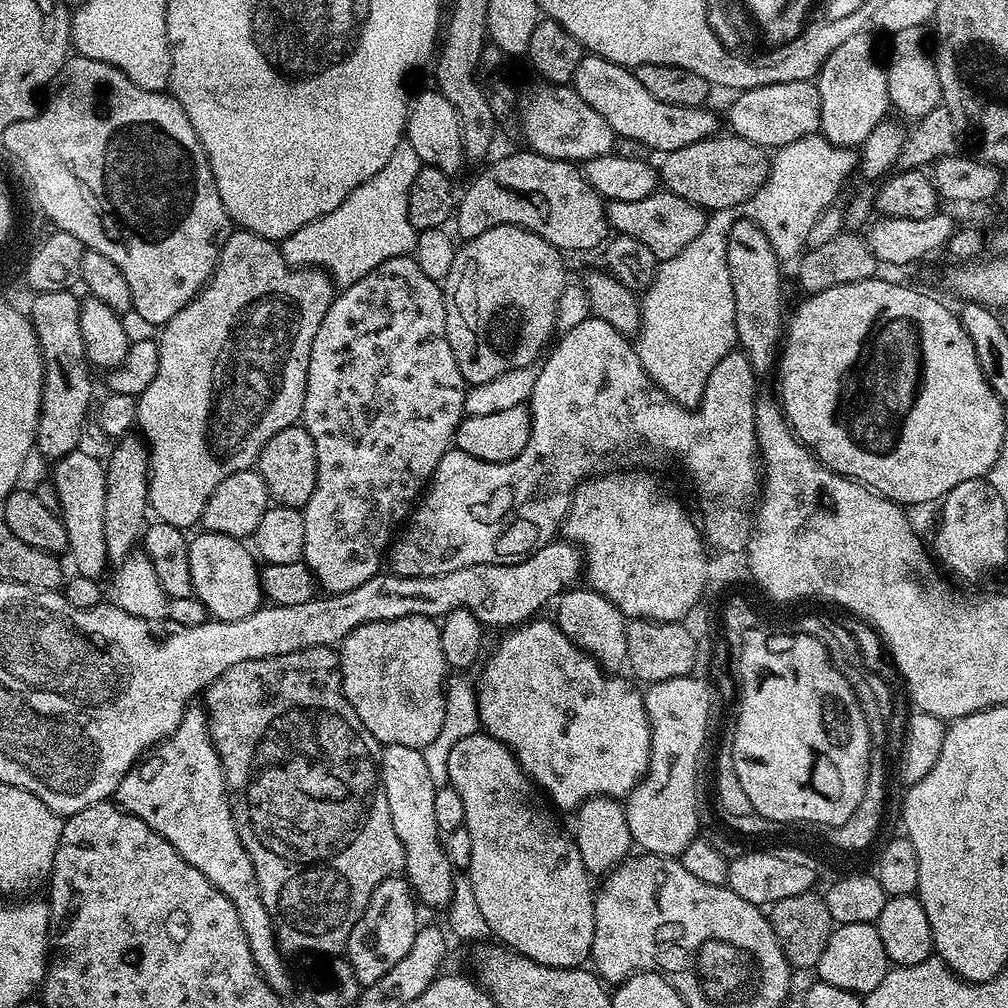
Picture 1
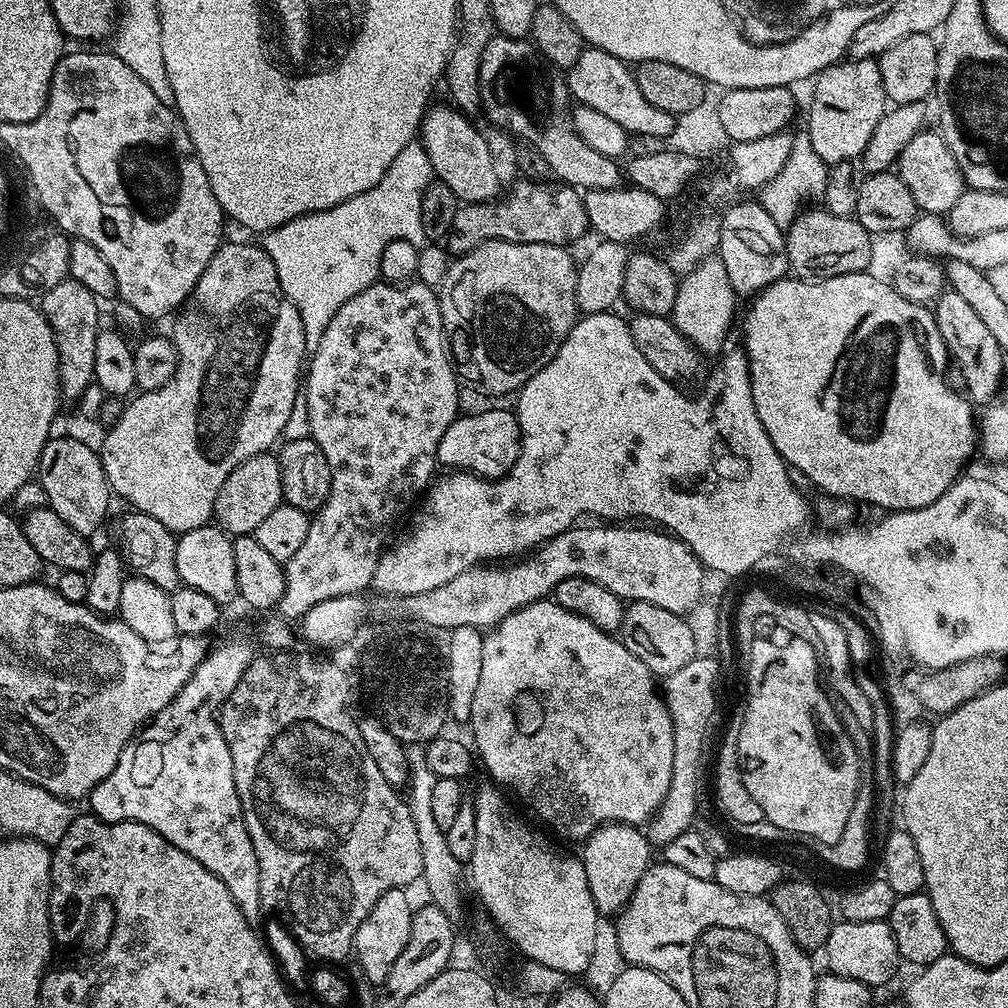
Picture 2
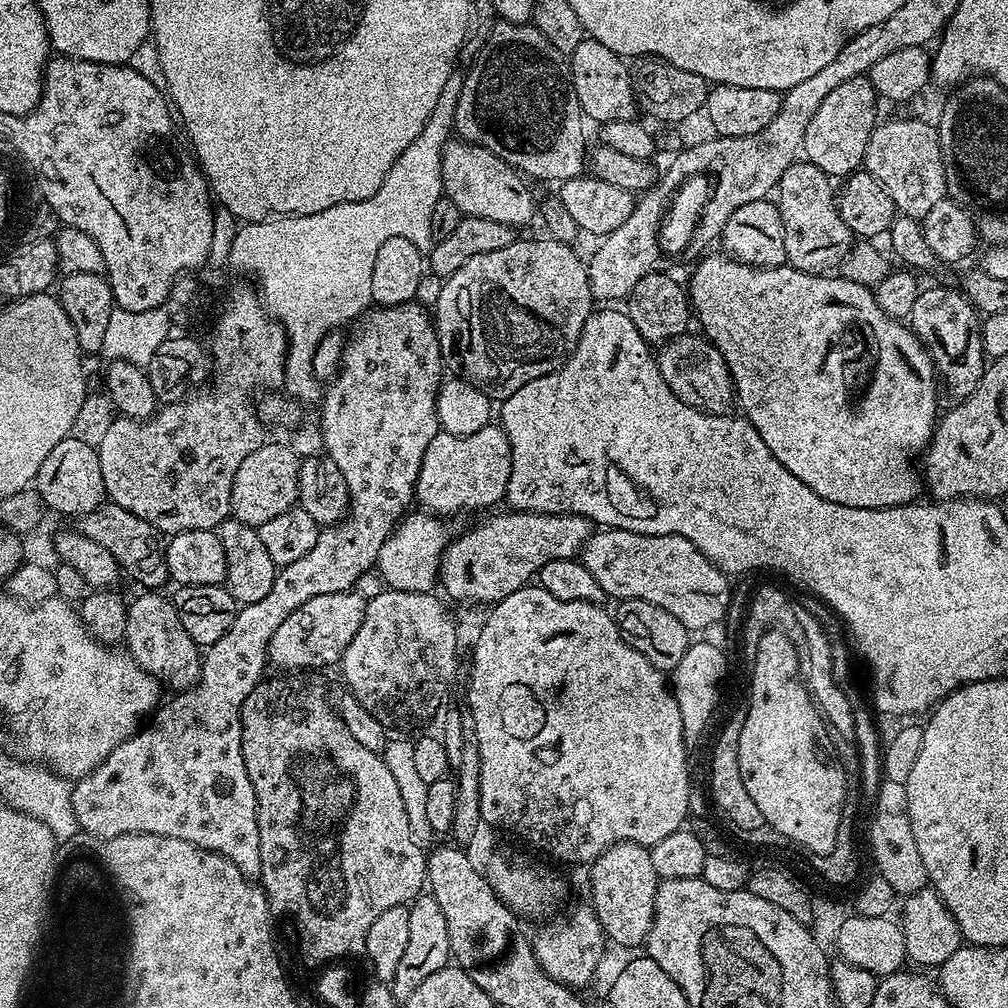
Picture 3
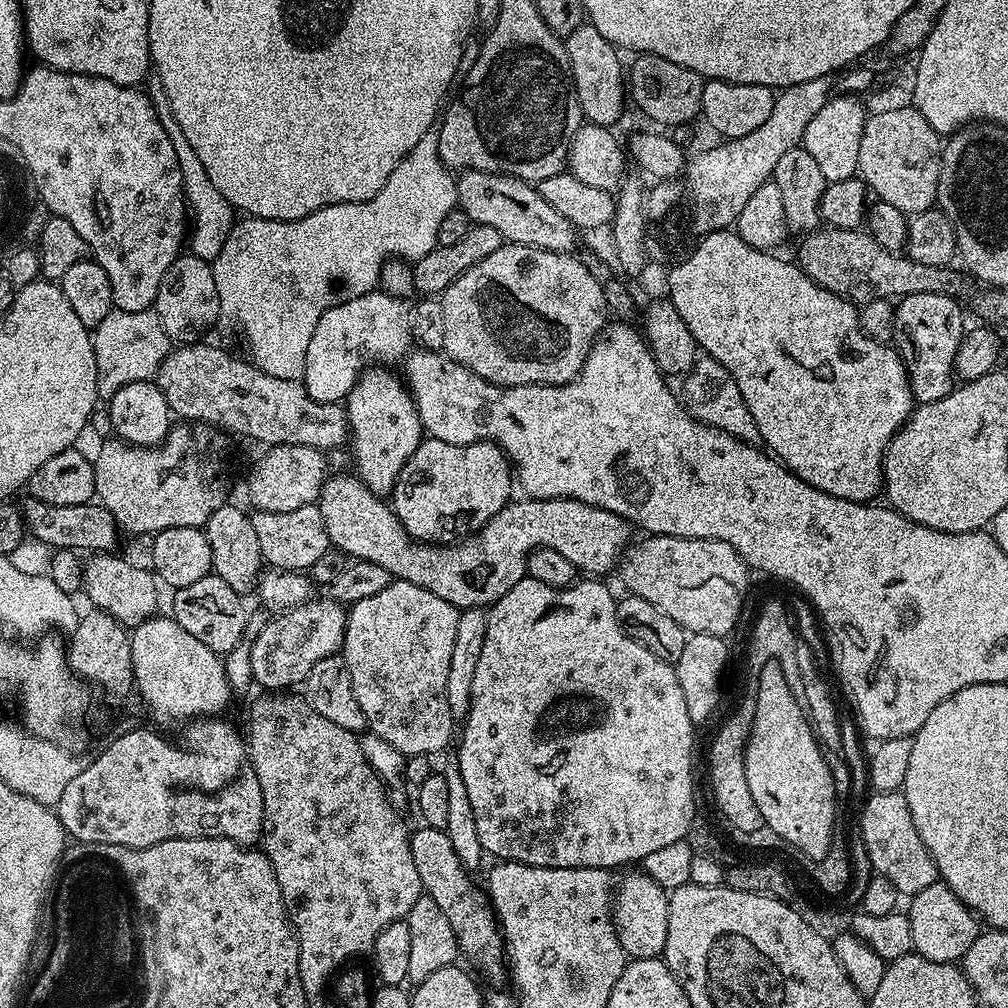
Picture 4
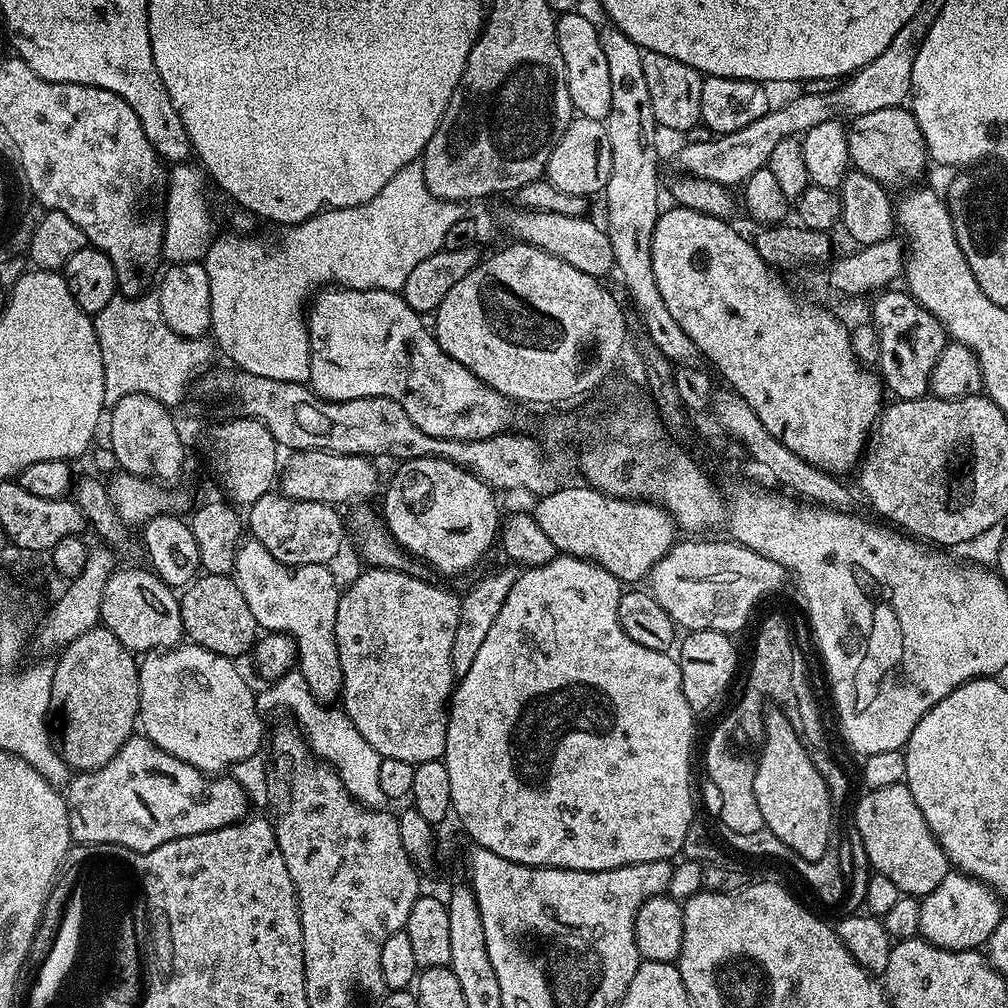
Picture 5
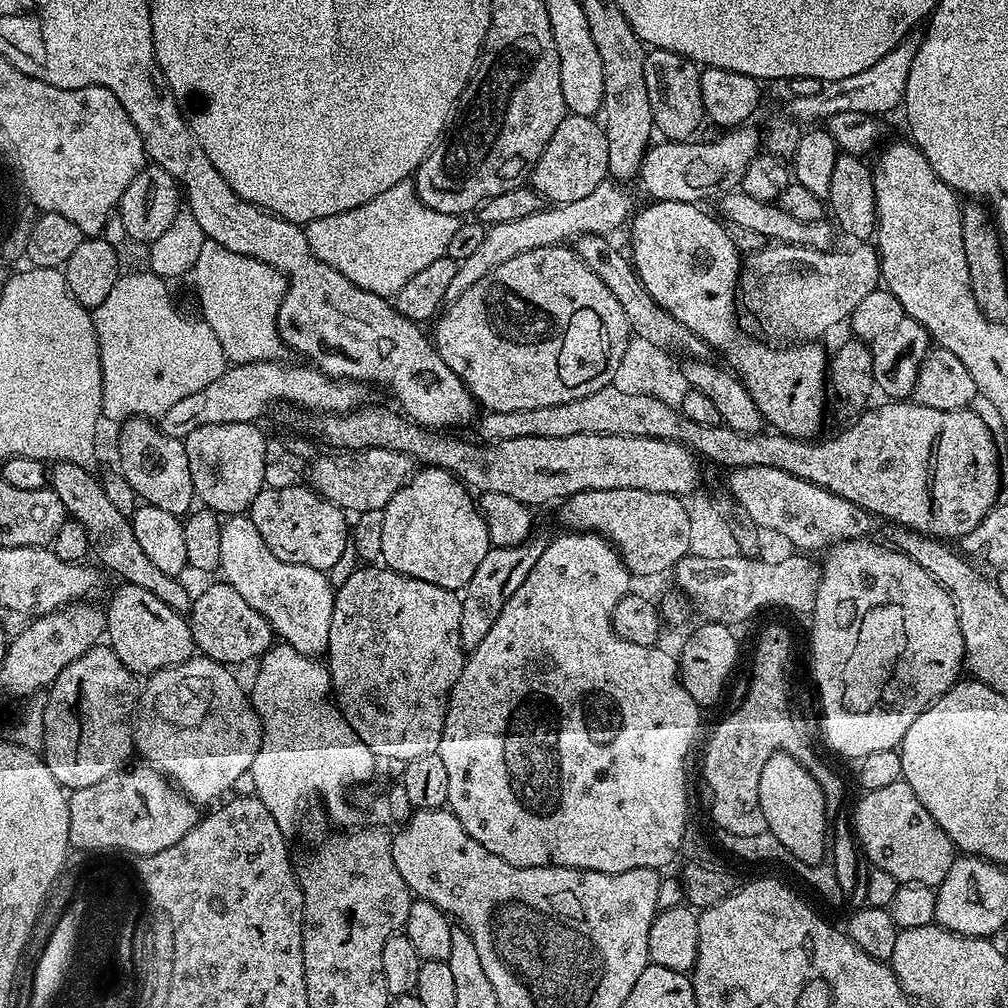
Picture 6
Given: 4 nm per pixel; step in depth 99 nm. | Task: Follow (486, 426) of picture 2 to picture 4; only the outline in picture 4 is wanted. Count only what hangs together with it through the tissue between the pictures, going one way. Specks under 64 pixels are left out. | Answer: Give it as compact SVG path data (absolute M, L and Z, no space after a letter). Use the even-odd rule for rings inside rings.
M425 438L410 454L396 479L390 503L396 517L414 540L454 544L471 536L513 499L514 469L504 451L491 440L451 444Z

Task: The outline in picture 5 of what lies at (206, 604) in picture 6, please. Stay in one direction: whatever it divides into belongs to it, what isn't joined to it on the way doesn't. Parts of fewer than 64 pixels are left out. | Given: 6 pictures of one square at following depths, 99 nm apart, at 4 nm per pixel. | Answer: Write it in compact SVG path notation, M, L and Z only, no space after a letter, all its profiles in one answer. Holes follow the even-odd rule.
M201 575L183 589L179 601L184 636L191 643L229 658L253 651L258 639L258 625L254 614L250 614L250 606L246 606L246 598L242 598L242 590L238 590L231 575Z

